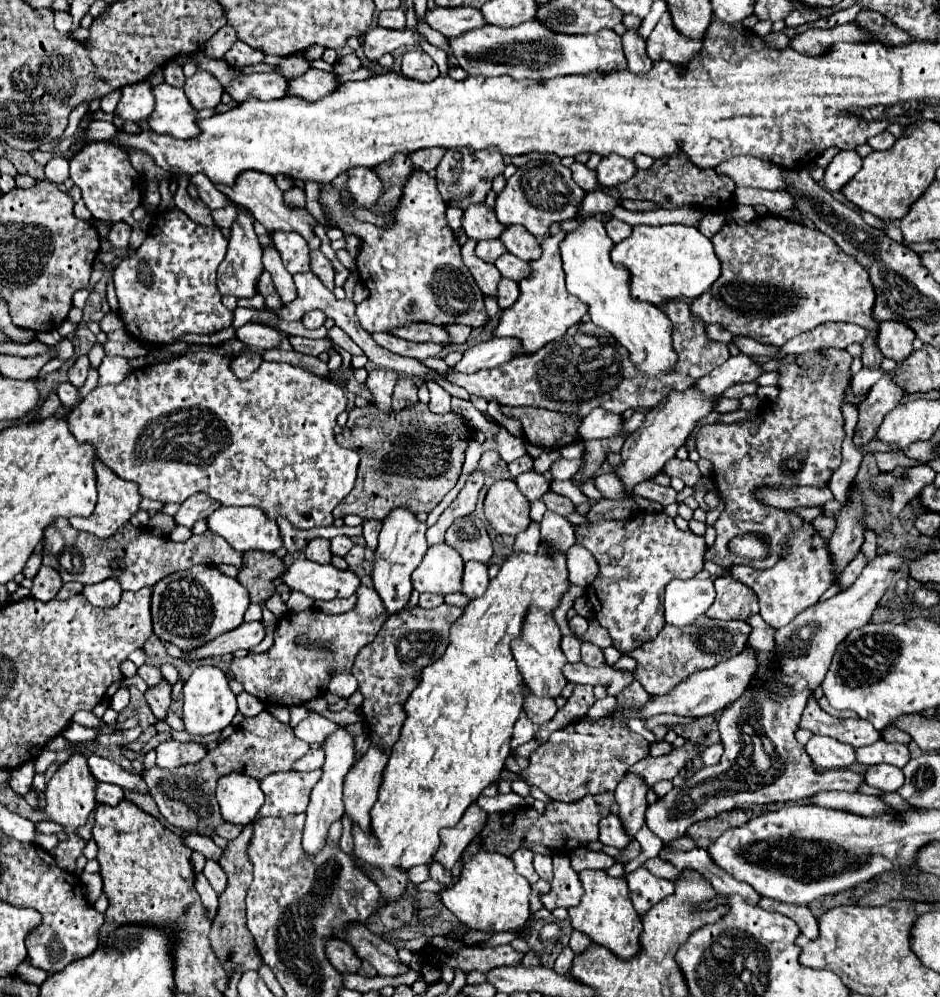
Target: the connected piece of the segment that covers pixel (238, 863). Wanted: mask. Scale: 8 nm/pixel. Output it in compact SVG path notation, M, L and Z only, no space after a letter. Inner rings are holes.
M249 823L237 839L229 841L229 845L225 847L223 857L219 861L221 869L229 877L229 883L227 883L227 889L219 895L219 911L217 911L217 917L213 919L209 939L211 939L213 953L217 955L221 965L227 969L227 979L231 979L235 975L237 967L241 967L241 971L245 973L245 969L259 971L259 967L263 965L263 959L253 945L253 935L247 929L247 917L245 917L245 895L247 895L247 889L251 885L251 877L253 877L251 863L247 857L247 845L249 845L251 833L253 833L253 825Z

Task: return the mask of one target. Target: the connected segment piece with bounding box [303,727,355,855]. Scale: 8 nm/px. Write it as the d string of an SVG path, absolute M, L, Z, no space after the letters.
M339 727L333 735L327 737L327 741L323 743L325 749L325 763L323 763L323 777L321 781L313 787L311 791L311 801L307 807L307 821L305 821L305 829L303 829L303 851L307 855L315 855L325 847L327 841L327 833L329 827L343 817L343 779L347 775L347 771L353 767L355 763L355 747L353 747L353 737L343 731L343 727Z

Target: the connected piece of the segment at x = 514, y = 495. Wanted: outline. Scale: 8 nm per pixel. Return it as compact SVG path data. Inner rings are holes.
M501 479L495 481L485 497L485 517L491 523L491 527L501 533L501 535L517 535L519 531L523 531L531 519L529 519L529 501L521 495L521 491L517 489L513 479Z

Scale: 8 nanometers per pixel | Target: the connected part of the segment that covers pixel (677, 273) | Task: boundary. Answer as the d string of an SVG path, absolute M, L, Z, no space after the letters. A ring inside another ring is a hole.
M635 225L631 237L617 243L611 251L613 263L623 263L631 271L631 295L637 301L661 305L671 299L695 299L709 291L721 275L721 261L713 251L711 239L689 225Z

